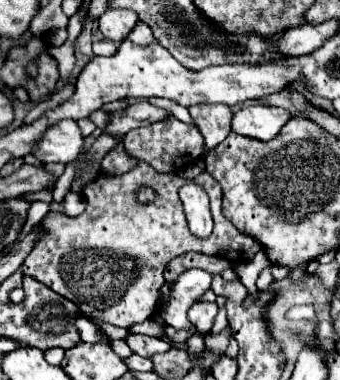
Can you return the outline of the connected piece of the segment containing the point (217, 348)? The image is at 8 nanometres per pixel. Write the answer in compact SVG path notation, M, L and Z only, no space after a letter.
M228 325L218 335L206 335L204 339L205 347L215 354L223 354L229 345L229 336L232 333L231 327Z

